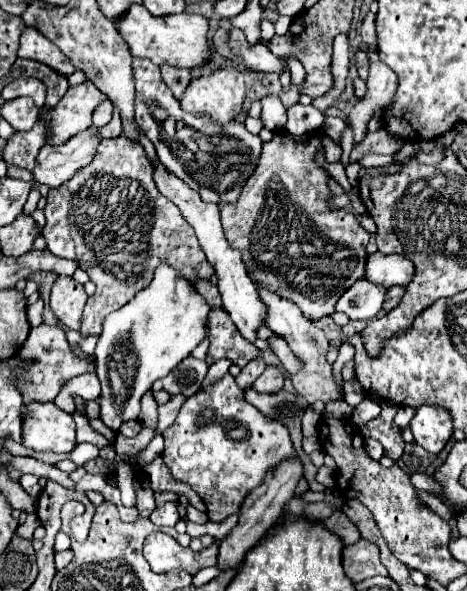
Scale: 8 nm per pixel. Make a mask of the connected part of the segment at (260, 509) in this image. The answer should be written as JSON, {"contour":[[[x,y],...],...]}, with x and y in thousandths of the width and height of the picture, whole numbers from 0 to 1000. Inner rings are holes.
{"contour":[[[638,773],[617,777],[608,783],[600,783],[600,790],[582,800],[574,800],[574,810],[565,810],[565,817],[557,824],[548,824],[548,831],[540,831],[540,838],[531,838],[531,844],[518,851],[514,858],[514,885],[471,915],[471,939],[467,939],[467,956],[475,963],[493,963],[518,953],[522,936],[557,912],[565,909],[565,902],[574,898],[574,892],[582,892],[582,885],[591,885],[591,878],[604,868],[608,851],[617,851],[630,838],[630,827],[638,821],[647,807],[647,780]]]}

